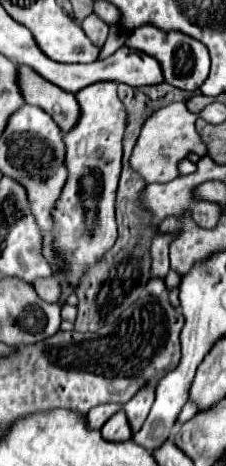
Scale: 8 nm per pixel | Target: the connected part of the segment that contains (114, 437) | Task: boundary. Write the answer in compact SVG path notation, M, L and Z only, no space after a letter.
M117 411L99 431L101 431L101 437L107 439L107 441L127 441L127 439L131 439L129 423L127 423L123 411Z

